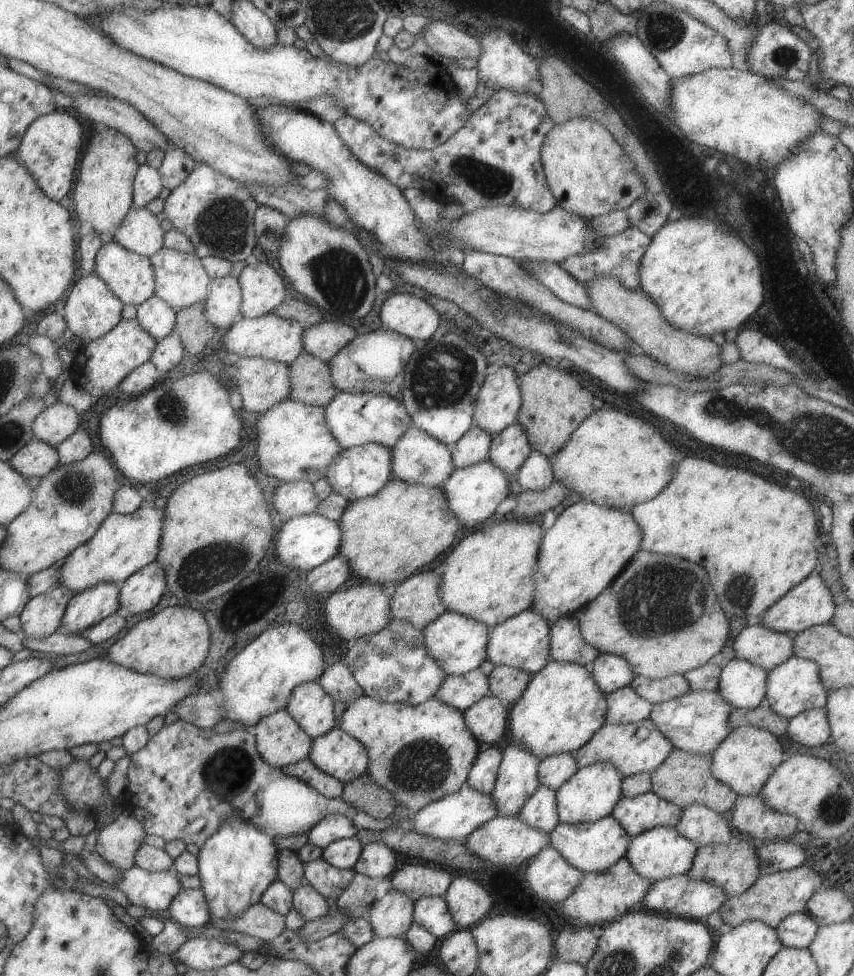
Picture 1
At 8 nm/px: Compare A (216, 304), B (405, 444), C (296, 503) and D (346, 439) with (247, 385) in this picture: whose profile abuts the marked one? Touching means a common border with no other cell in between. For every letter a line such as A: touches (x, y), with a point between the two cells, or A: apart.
A: apart
B: apart
C: apart
D: apart

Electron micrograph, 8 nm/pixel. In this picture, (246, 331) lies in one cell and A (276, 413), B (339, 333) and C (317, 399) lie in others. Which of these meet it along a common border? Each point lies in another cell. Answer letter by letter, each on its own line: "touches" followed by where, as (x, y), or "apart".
A: apart
B: touches (301, 339)
C: touches (295, 356)

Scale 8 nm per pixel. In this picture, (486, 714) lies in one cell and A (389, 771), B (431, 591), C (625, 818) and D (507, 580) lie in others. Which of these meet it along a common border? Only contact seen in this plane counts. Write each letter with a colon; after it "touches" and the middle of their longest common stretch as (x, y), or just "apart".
A: touches (467, 728)
B: apart
C: apart
D: apart

